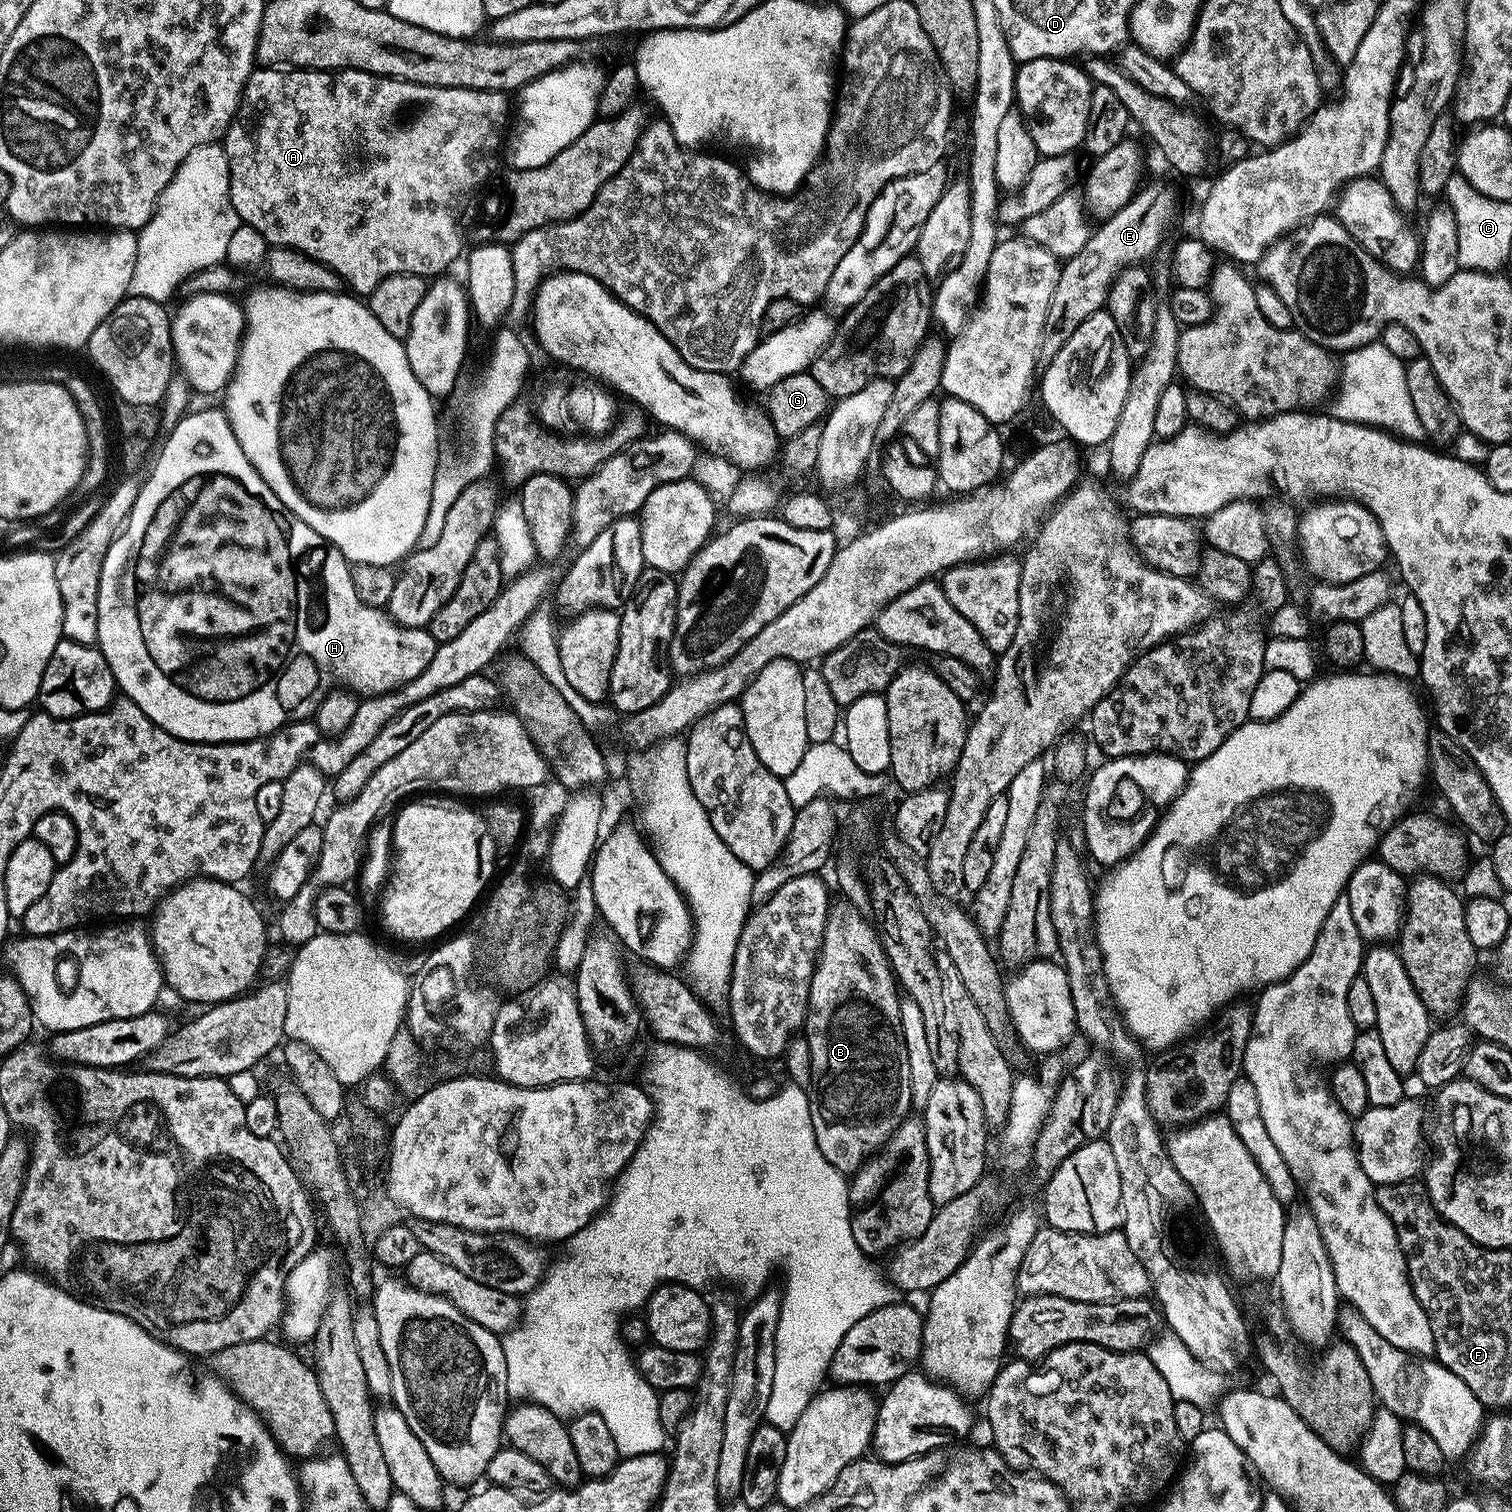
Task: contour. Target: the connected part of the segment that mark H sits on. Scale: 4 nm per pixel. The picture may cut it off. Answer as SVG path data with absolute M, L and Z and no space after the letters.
M223 407L204 408L201 412L189 411L187 416L180 419L178 426L167 433L165 440L168 441L164 445L159 445L156 465L153 466L148 481L145 479L140 485L138 502L134 502L128 523L120 529L120 535L116 537L102 562L102 578L98 590L96 644L110 666L117 689L127 699L134 701L142 714L146 714L146 718L183 740L198 740L209 744L256 740L259 736L277 732L283 724L311 717L324 699L325 689L320 688L323 680L328 686L343 682L357 693L379 694L391 692L401 684L409 684L430 666L430 658L434 658L437 642L428 629L402 628L392 621L387 611L363 604L354 590L350 562L338 550L338 546L322 538L322 534L310 530L306 522L302 522L289 508L282 506L278 494L274 494L274 490L270 490L270 486L262 482L262 474L258 474L258 470L250 466L246 454L242 454L242 446L238 446L238 438L234 438L234 430Z

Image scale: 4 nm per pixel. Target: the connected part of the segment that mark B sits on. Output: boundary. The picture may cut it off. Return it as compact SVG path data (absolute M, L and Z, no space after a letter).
M840 898L829 907L802 1029L810 1048L810 1082L806 1091L814 1138L826 1162L845 1174L855 1173L871 1153L887 1142L888 1135L913 1105L910 1062L906 1062L906 1042L898 1014L902 996L873 921L860 912L863 911L847 898Z

